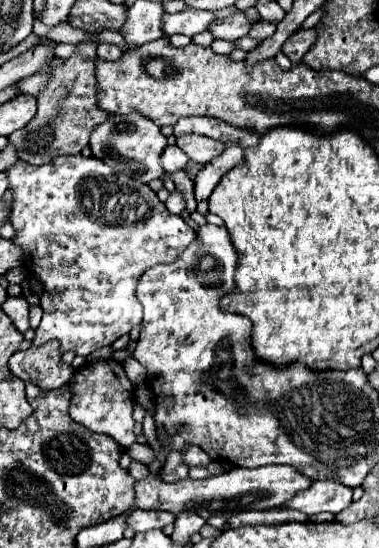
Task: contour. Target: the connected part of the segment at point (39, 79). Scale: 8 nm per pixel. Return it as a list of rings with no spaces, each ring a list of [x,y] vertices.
[[[35,73],[31,77],[25,77],[23,81],[17,81],[17,89],[19,93],[27,93],[27,95],[37,95],[45,83],[47,83],[47,73]]]

